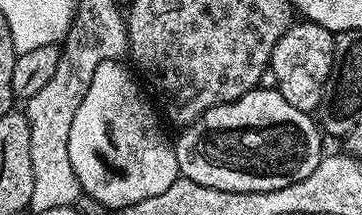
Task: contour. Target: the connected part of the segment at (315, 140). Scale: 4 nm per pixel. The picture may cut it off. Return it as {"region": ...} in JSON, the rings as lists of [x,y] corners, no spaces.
{"region":[[[258,87],[231,103],[211,107],[211,111],[204,113],[199,120],[180,130],[181,138],[176,138],[175,148],[177,168],[184,180],[236,193],[279,191],[279,187],[291,187],[291,183],[299,183],[315,171],[323,156],[323,133],[318,122],[310,114],[299,111],[299,107],[291,107],[291,103],[287,103],[276,88],[265,88]]]}

